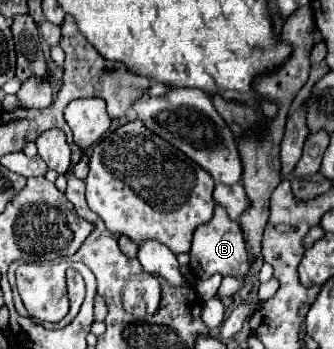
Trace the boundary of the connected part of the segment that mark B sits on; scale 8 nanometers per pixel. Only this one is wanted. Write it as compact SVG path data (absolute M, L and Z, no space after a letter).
M221 205L215 207L213 217L199 225L193 233L193 247L190 252L190 268L199 279L207 279L213 273L221 275L233 275L233 277L243 277L251 263L247 259L247 243L243 237L243 229L237 221L231 221Z

